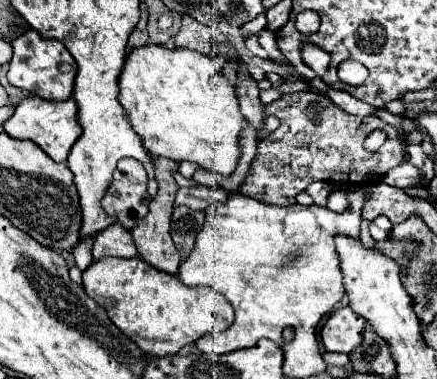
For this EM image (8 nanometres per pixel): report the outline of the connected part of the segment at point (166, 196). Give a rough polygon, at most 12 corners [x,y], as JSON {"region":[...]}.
{"region":[[155,159],[159,193],[131,229],[139,257],[177,275],[171,239],[177,163]]}

